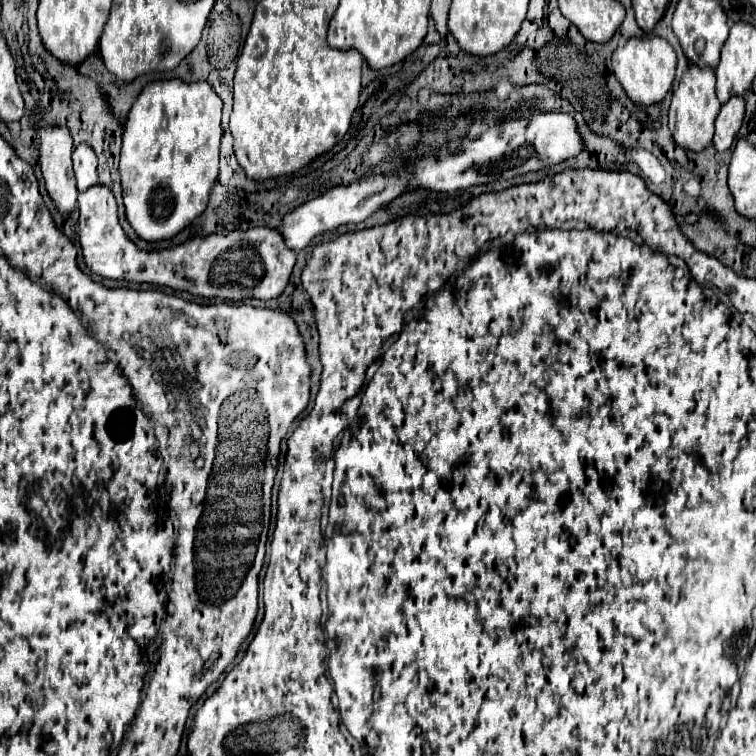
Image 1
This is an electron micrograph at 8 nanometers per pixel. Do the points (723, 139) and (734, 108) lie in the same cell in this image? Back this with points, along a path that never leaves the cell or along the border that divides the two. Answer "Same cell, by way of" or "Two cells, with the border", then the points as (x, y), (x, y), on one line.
Same cell, by way of (727, 123)

